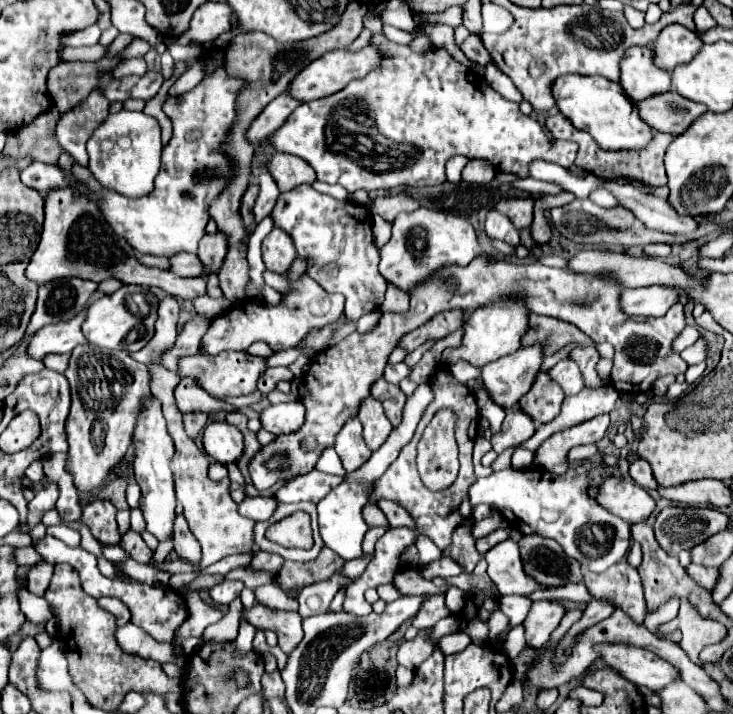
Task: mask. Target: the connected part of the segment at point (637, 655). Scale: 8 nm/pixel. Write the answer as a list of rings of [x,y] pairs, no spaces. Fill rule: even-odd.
[[[600,646],[600,658],[608,668],[616,670],[634,686],[646,686],[654,692],[664,688],[668,682],[678,680],[676,668],[638,646]]]

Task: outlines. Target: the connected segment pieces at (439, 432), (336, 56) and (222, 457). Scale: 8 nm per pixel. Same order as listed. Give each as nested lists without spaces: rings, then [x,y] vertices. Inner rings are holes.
[[[440,410],[418,442],[418,472],[430,490],[442,490],[456,480],[458,446],[454,426],[456,416],[450,410]]]
[[[366,46],[362,50],[332,50],[324,56],[320,56],[318,60],[314,60],[312,64],[308,64],[292,82],[292,86],[288,88],[288,94],[296,100],[302,102],[310,102],[316,98],[324,98],[328,94],[336,94],[336,90],[342,90],[344,86],[348,86],[348,82],[352,82],[354,78],[364,78],[364,74],[376,70],[376,66],[380,66],[380,62],[388,58],[388,54],[384,54],[384,50],[376,50],[376,46]]]
[[[210,422],[202,436],[202,446],[208,456],[222,464],[230,464],[242,454],[242,434],[228,422]]]

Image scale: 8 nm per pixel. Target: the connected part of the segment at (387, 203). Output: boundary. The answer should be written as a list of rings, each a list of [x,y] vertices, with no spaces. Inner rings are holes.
[[[390,194],[390,196],[380,196],[380,198],[374,198],[372,200],[372,214],[378,214],[382,216],[384,220],[394,220],[400,212],[414,212],[418,209],[420,204],[410,198],[408,194]]]

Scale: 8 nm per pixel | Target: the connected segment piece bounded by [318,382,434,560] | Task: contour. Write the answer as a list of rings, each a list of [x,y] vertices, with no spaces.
[[[424,382],[420,384],[414,394],[408,396],[406,400],[406,406],[404,406],[404,414],[402,414],[402,422],[400,426],[396,426],[388,440],[384,442],[384,446],[380,446],[378,450],[372,452],[370,460],[356,472],[348,474],[348,480],[344,484],[340,484],[338,488],[334,488],[322,502],[318,502],[318,524],[320,524],[320,536],[324,540],[324,544],[334,550],[340,558],[344,560],[354,560],[354,558],[360,558],[362,556],[362,538],[368,530],[364,518],[362,518],[362,508],[368,504],[368,492],[370,492],[370,482],[380,478],[386,468],[394,462],[394,458],[398,456],[398,452],[402,450],[404,444],[408,444],[408,440],[412,438],[424,410],[430,406],[434,398],[434,390],[432,390],[432,384],[430,382]]]

